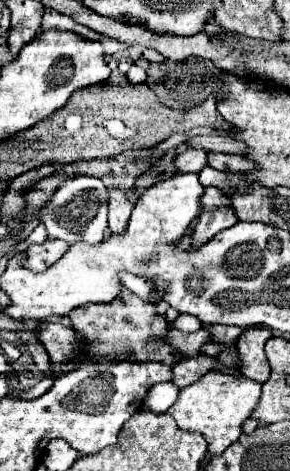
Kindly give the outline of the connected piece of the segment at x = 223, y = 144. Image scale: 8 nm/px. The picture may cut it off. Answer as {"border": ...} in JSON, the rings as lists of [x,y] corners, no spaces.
{"border":[[[211,135],[211,137],[193,137],[187,141],[193,149],[207,149],[207,151],[219,151],[219,153],[237,153],[245,155],[247,147],[245,143],[233,139],[231,135]]]}

